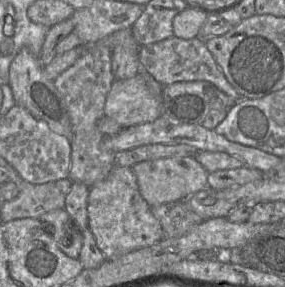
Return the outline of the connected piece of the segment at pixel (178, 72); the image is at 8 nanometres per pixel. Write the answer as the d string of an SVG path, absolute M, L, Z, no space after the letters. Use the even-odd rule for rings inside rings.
M175 36L142 46L138 52L141 69L151 75L159 84L166 86L177 82L207 81L236 101L240 96L226 79L203 39L181 39Z

